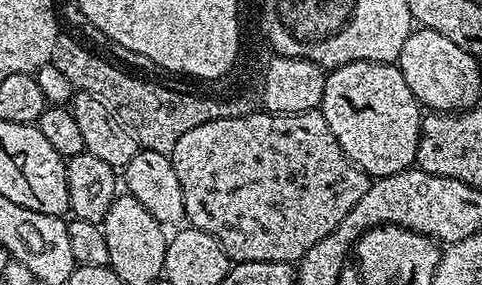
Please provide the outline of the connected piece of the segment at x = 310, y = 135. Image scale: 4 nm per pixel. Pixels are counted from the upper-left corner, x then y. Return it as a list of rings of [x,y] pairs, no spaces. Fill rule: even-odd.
[[[319,110],[300,113],[257,111],[238,119],[214,119],[210,123],[202,123],[202,127],[193,127],[190,131],[186,131],[186,135],[182,135],[182,139],[178,139],[178,143],[174,143],[174,151],[170,156],[174,163],[174,171],[178,175],[178,183],[182,183],[184,216],[187,224],[193,229],[206,231],[206,235],[214,235],[214,239],[218,239],[218,243],[222,243],[229,258],[236,263],[241,261],[299,262],[310,247],[314,247],[315,243],[324,239],[330,231],[334,231],[338,227],[338,223],[350,213],[354,204],[362,199],[370,184],[368,174],[362,172],[342,151],[341,144],[334,137],[324,114]]]

